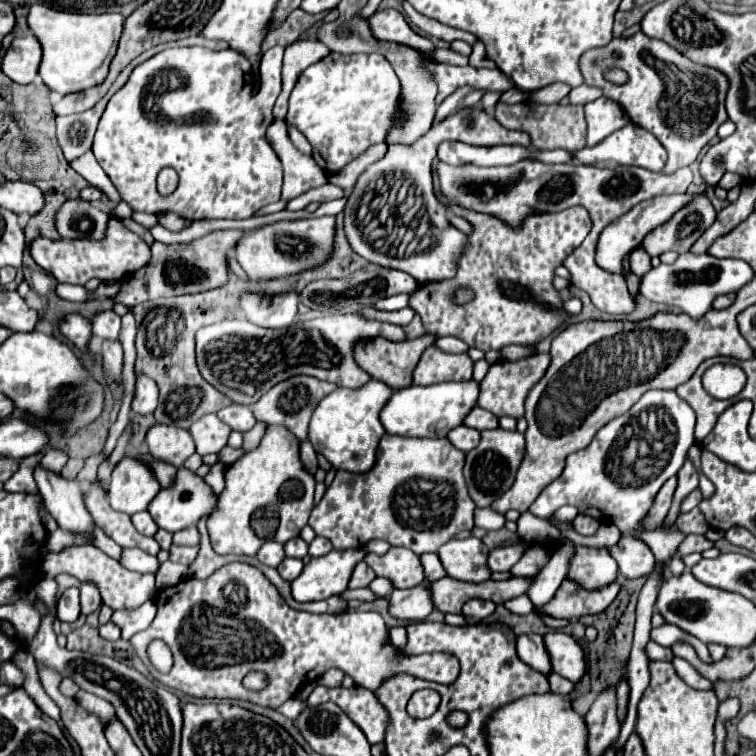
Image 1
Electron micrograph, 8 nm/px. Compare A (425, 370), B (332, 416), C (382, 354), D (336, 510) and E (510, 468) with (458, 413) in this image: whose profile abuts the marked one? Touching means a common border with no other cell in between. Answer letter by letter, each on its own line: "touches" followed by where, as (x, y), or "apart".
A: touches (442, 382)
B: touches (380, 412)
C: touches (402, 387)
D: touches (415, 437)
E: apart

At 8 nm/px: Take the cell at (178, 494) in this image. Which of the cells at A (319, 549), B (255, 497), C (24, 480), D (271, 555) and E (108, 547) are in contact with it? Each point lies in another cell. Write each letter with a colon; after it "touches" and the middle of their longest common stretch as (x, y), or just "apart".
A: apart
B: touches (216, 507)
C: apart
D: apart
E: apart

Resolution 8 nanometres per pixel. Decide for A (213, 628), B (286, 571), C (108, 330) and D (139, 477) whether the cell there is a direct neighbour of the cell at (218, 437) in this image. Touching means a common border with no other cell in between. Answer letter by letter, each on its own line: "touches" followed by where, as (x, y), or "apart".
A: apart
B: apart
C: apart
D: apart

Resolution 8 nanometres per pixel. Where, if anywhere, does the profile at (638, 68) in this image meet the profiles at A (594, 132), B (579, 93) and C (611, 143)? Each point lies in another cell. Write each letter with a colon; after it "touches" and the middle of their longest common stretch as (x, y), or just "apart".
A: touches (620, 105)
B: touches (594, 86)
C: touches (656, 139)

